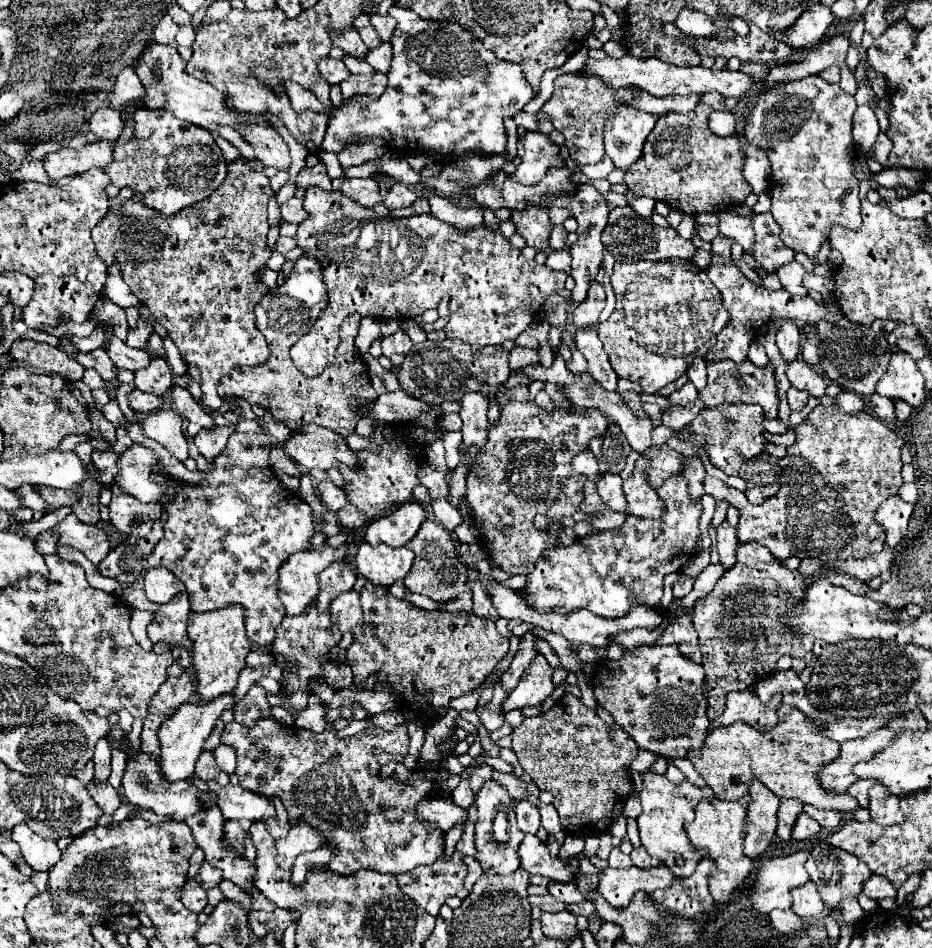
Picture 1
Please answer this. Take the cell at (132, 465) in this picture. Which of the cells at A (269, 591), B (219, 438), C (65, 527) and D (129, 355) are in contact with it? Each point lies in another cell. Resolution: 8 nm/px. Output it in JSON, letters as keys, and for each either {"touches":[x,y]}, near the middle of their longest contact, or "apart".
{"A":{"touches":[163,493]},"B":"apart","C":"apart","D":"apart"}

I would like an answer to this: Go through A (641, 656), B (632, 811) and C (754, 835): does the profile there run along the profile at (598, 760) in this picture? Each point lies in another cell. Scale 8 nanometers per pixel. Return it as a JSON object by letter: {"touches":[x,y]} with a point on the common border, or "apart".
{"A":{"touches":[628,734]},"B":{"touches":[625,802]},"C":"apart"}

